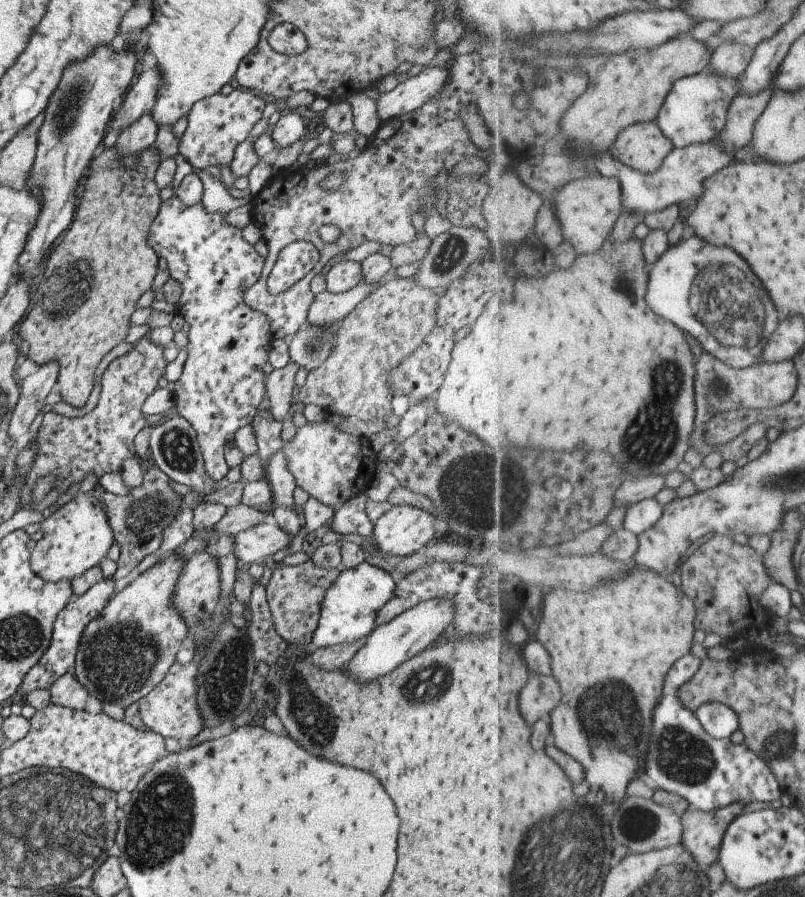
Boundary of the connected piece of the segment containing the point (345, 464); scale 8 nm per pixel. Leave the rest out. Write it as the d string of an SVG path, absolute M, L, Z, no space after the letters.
M325 419L307 422L299 427L293 439L283 443L282 451L296 486L307 492L309 497L315 497L330 506L333 511L353 496L365 492L376 467L375 452L362 438L341 431Z

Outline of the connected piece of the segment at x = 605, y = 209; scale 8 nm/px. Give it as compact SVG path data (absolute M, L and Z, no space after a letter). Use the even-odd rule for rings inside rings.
M599 172L591 177L570 182L555 195L547 197L554 202L565 240L579 255L599 251L609 241L612 230L624 211L620 180L615 176Z

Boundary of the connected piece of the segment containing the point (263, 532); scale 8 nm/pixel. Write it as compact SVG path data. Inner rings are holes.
M273 518L238 532L233 538L234 555L239 564L261 563L276 557L276 552L285 549L292 541L292 536L281 530Z

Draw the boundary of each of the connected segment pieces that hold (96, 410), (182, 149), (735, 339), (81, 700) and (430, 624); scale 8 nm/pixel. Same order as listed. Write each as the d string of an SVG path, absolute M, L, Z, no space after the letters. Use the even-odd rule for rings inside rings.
M150 330L147 331L139 340L132 344L132 347L122 354L120 357L115 357L111 361L100 380L100 392L97 404L95 407L81 417L66 417L57 415L53 411L46 412L42 422L36 432L35 442L38 448L36 449L36 457L31 465L30 472L27 475L18 476L18 473L13 473L13 480L16 487L20 490L20 499L18 500L18 510L26 506L34 511L42 511L43 508L33 508L31 506L31 494L34 483L37 478L45 475L53 475L61 472L61 468L65 468L65 486L53 486L51 488L51 502L56 502L60 494L63 494L67 489L69 482L80 482L85 474L93 472L98 477L105 473L117 473L120 470L123 460L134 454L133 438L139 430L144 427L145 416L142 413L142 404L144 400L156 389L157 380L164 376L164 370L167 366L167 361L163 359L163 347L153 344L150 339Z
M237 88L227 95L215 93L196 100L186 114L187 125L180 137L178 152L197 172L206 166L229 166L235 147L261 119L266 103L267 99L261 94Z
M697 234L687 239L681 238L677 244L671 245L650 267L645 302L654 314L674 322L695 337L703 346L704 352L711 353L725 361L725 364L738 369L752 367L761 362L764 349L781 322L767 288L763 286L761 278L751 270L749 262L733 248L713 246Z
M68 671L53 681L48 693L52 705L77 710L84 708L85 698L88 695L85 687Z
M435 597L415 604L389 622L375 626L367 636L365 644L350 658L347 666L344 666L345 672L353 674L355 680L361 682L372 681L387 674L407 658L417 655L433 644L444 632L444 628L452 623L453 617L454 604L447 597Z

